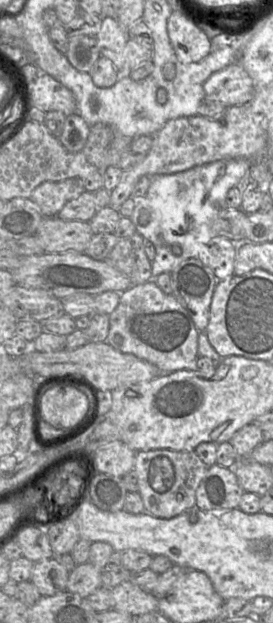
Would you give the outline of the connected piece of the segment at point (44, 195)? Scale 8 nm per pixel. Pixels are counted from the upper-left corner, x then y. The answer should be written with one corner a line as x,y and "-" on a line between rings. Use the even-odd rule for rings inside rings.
80,178
47,181
35,188
30,199
36,203
44,217
56,217
64,205
85,192

